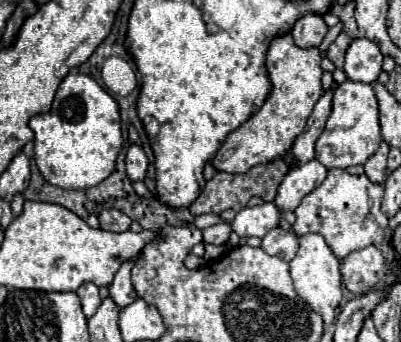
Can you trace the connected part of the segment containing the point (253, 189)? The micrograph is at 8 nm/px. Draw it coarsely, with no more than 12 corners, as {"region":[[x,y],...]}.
{"region":[[282,158],[244,174],[216,172],[192,216],[240,212],[252,196],[272,202],[290,172]]}

